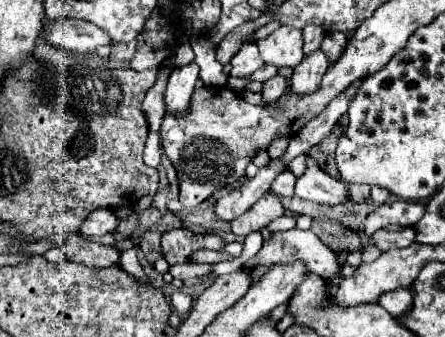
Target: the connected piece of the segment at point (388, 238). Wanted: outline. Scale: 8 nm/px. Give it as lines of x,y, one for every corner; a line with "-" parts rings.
403,228
401,232
387,232
387,230
377,230
373,234
367,234
365,230
357,230
357,236
361,240
361,250
367,246
377,246
381,252
387,252
389,248
407,248
413,244
415,230
413,228

